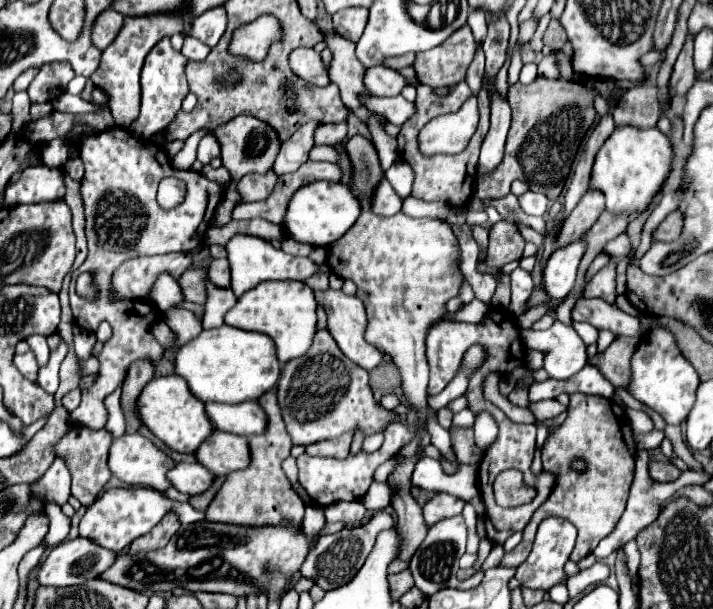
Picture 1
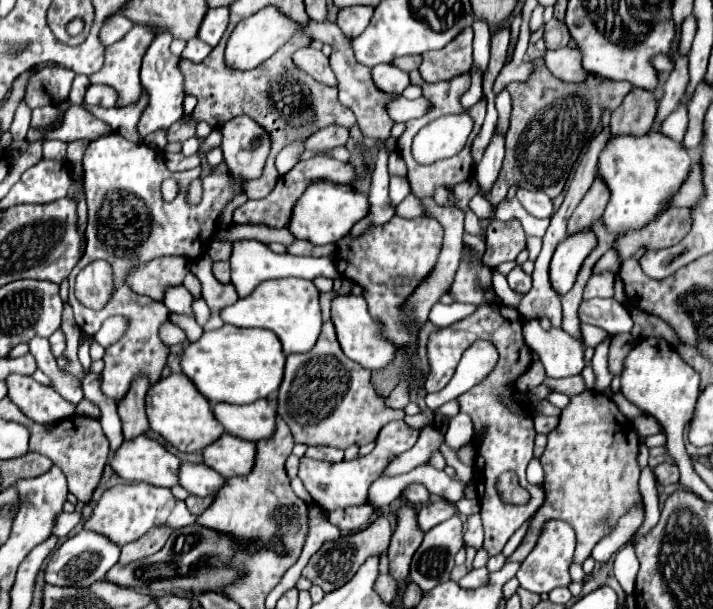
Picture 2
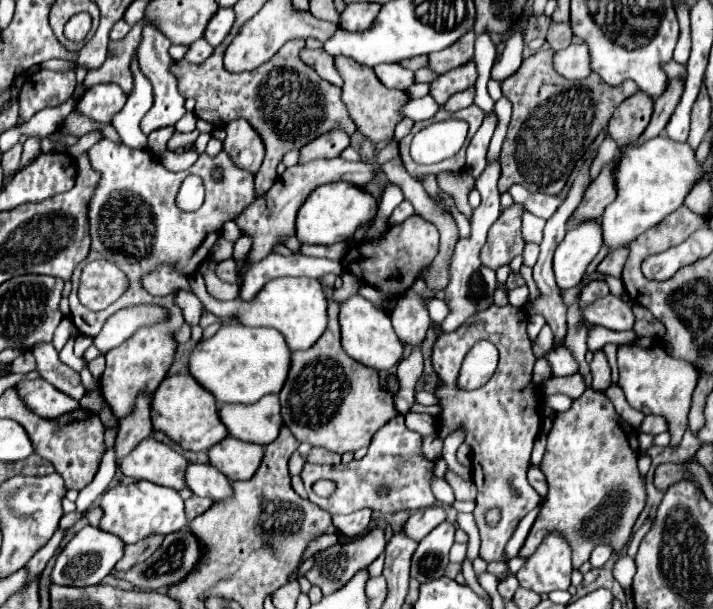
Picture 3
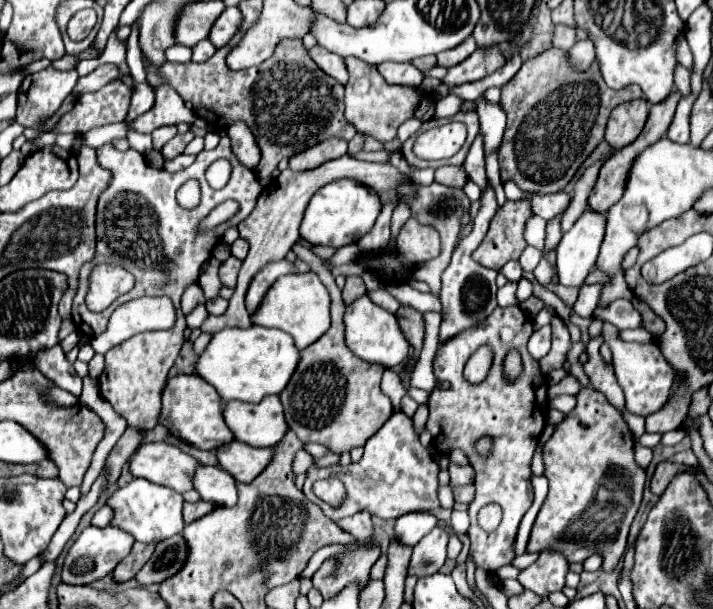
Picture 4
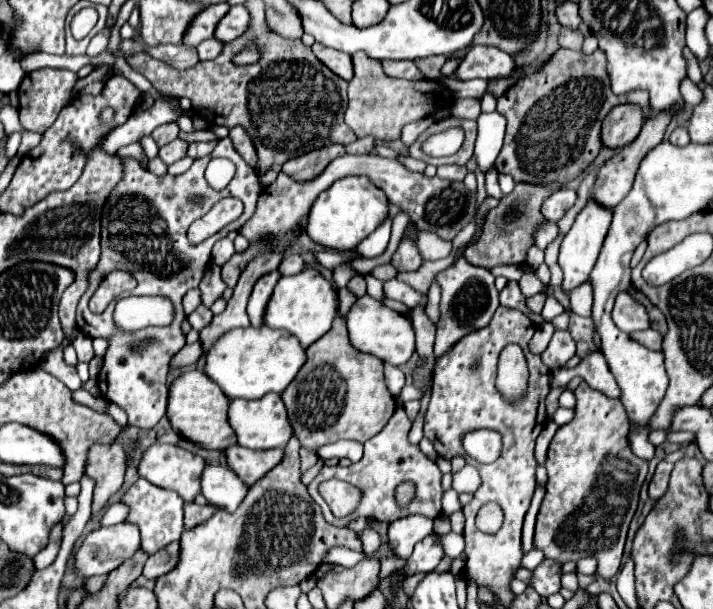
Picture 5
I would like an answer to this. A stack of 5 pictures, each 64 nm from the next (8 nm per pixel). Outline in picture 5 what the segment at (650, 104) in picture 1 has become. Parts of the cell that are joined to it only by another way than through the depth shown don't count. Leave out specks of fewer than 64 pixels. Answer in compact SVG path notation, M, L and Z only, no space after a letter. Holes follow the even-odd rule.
M622 104L612 108L612 112L604 118L604 124L602 124L602 132L600 132L602 146L614 150L630 144L640 134L642 124L644 120L642 120L640 106Z

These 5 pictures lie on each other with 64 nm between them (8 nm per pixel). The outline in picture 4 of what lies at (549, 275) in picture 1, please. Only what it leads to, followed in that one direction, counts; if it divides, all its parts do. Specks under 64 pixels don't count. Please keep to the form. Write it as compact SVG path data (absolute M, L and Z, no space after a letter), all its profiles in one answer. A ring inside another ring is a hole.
M584 210L576 224L562 236L558 244L556 268L562 286L582 286L594 268L606 230L606 214Z

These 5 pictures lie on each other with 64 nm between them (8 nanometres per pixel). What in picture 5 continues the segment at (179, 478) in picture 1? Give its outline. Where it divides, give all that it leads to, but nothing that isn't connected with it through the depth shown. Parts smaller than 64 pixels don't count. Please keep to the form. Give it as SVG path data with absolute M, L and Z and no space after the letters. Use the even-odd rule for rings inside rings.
M208 466L202 476L202 494L206 500L222 510L234 512L248 494L248 484L244 484L236 472L224 466Z

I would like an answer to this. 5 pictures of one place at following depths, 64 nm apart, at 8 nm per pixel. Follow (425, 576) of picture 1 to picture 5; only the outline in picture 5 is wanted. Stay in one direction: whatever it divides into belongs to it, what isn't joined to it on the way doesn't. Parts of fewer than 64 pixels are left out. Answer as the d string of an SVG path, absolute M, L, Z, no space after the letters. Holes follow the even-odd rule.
M430 534L430 536L426 536L424 540L420 540L420 542L414 546L414 552L412 552L412 556L408 558L408 564L406 564L404 570L406 570L408 576L418 574L418 572L428 574L428 572L432 572L432 570L440 564L442 556L444 556L444 552L442 552L442 548L440 548L436 536Z

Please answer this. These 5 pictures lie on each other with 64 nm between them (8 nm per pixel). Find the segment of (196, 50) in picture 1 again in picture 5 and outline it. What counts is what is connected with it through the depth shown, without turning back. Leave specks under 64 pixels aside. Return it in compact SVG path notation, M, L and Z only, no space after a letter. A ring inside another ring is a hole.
M208 38L196 50L200 52L200 60L212 60L222 52L222 48L224 48L224 42L220 42L218 38Z

